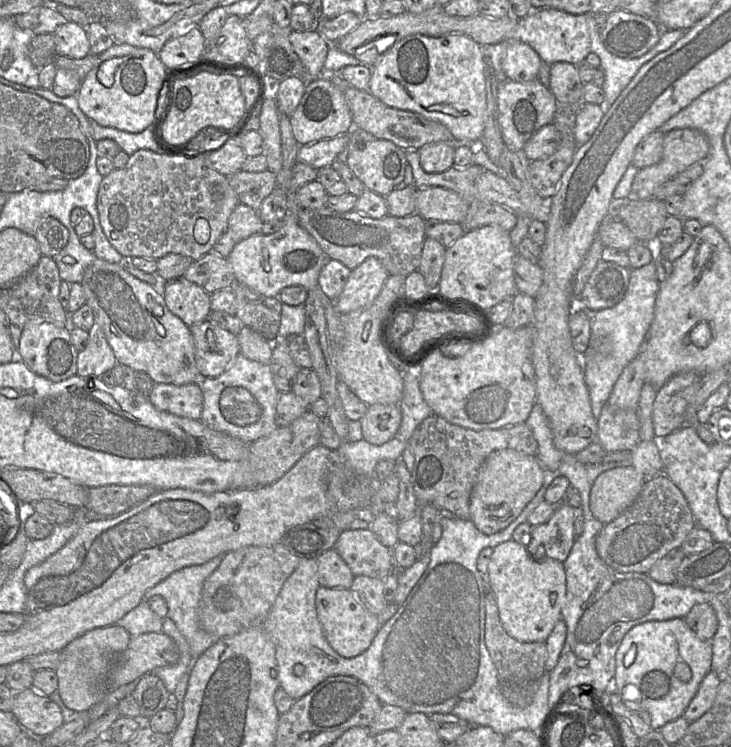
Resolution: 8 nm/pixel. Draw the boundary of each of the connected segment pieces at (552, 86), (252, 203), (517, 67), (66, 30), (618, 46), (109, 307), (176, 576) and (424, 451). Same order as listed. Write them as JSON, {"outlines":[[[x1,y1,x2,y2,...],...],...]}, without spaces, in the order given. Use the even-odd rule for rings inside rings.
{"outlines":[[[556,62,550,65,549,89,557,103,584,103,583,86,577,66,568,62]],[[240,170,227,176,239,202,259,211,263,200,276,188,276,176,269,170,247,172]],[[509,40,502,70,507,80,527,82,537,79,541,66,538,53,527,43]],[[64,22,54,32,57,55,83,59,90,54,86,27,73,22]],[[617,9,608,15,601,40,611,54,633,59,650,51,659,42,662,32,654,18]],[[99,258,86,268,80,284,85,304,93,310,118,363,147,373,154,383,200,383,190,327,169,310,159,287,134,277,122,265],[152,303,160,305,164,313,155,315]],[[225,554,218,555,208,562,201,565,193,565,178,570,160,583,149,589,144,600,148,600,154,596,162,596,168,605,167,617,170,618,180,633,185,637,190,647,192,656,192,664,213,644,220,638,206,632,199,624,199,606,201,601,202,589,206,579,217,569]],[[435,414,415,428,408,445,415,457,411,480,419,507,429,504,438,510,448,510,461,519,469,519,470,494,479,469,491,452,510,448,537,457,538,450,537,441,525,422,476,431,452,424]]]}

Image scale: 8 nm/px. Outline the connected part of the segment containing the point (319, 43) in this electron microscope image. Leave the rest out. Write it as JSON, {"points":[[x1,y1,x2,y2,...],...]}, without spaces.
{"points":[[315,29,307,32,291,30,289,40,311,78,322,76,324,63,331,44]]}

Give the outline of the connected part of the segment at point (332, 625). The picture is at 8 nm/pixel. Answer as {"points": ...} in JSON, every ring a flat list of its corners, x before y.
{"points":[[320,585,316,592,317,615,324,635,333,650,345,658,353,658,366,651,380,627,399,607,395,603,388,603,380,614,375,615,361,604,350,588,327,588]]}

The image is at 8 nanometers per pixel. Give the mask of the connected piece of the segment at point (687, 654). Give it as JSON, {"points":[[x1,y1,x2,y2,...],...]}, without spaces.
{"points":[[684,618,647,621,632,627,615,655,615,691,624,705,639,712,653,730,683,716,699,686,711,671,711,640,701,640]]}

